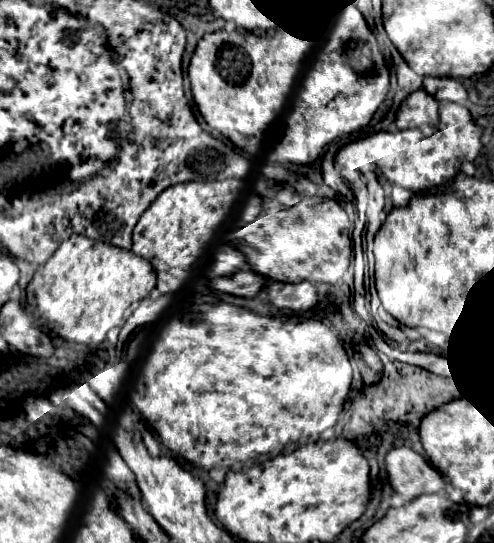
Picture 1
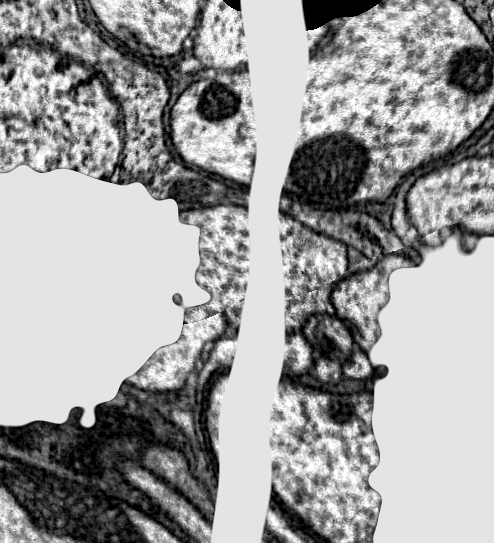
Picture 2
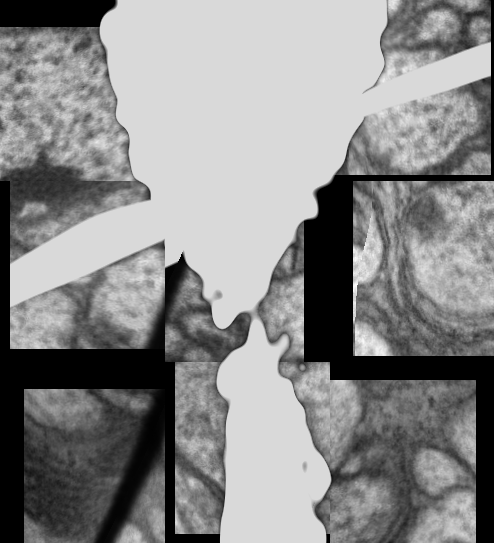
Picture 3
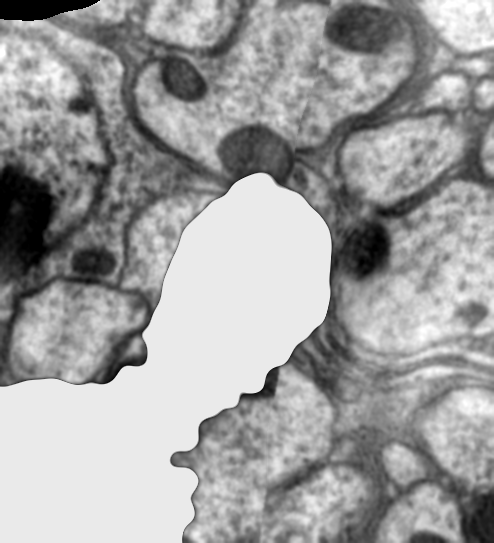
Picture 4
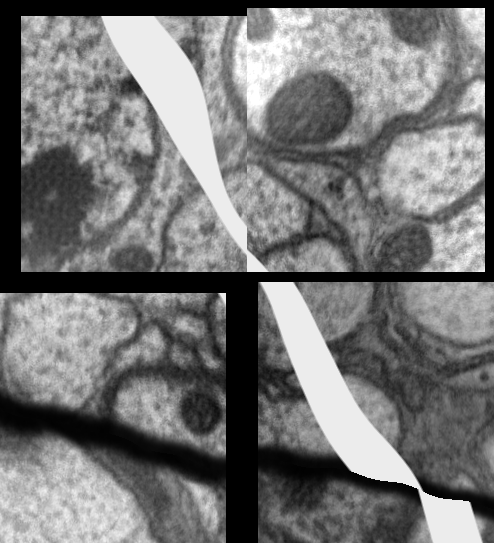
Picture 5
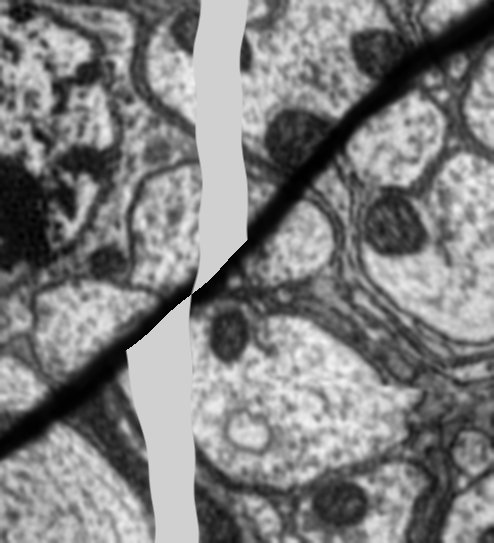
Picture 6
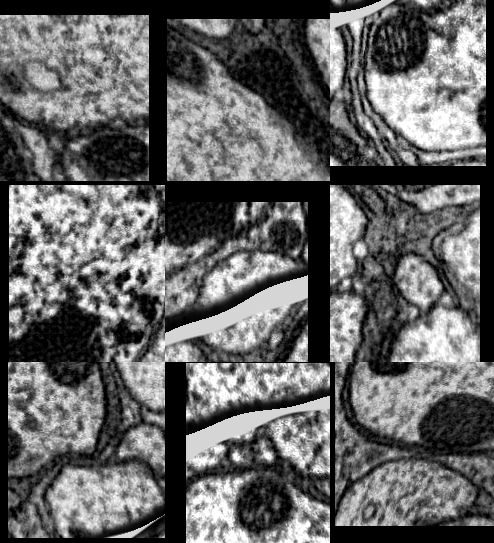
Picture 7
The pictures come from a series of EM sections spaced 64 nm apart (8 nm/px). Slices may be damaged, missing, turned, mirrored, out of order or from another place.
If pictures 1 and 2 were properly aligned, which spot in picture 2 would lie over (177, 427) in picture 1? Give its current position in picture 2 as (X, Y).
(352, 528)

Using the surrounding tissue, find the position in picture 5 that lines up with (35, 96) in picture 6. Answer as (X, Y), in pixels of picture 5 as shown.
(93, 92)

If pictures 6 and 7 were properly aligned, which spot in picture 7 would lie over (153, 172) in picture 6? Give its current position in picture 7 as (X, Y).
(353, 484)

